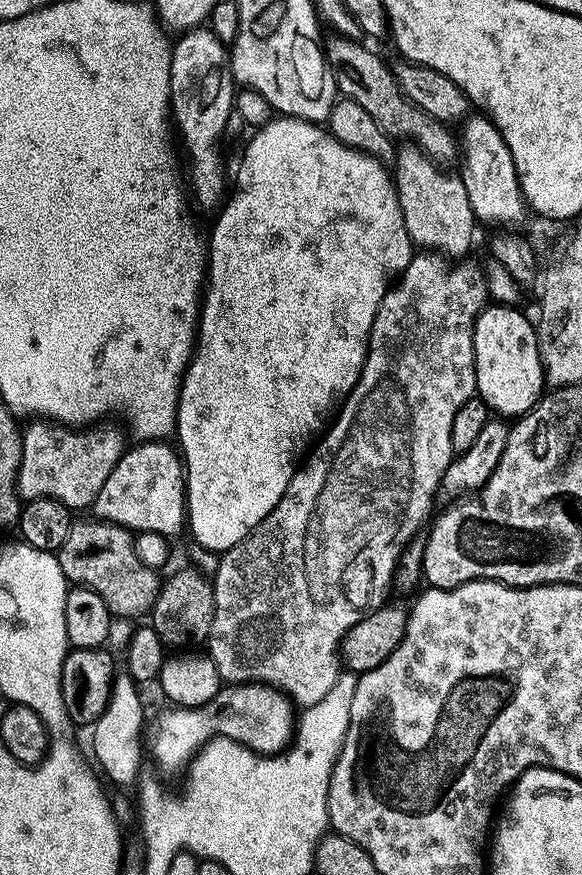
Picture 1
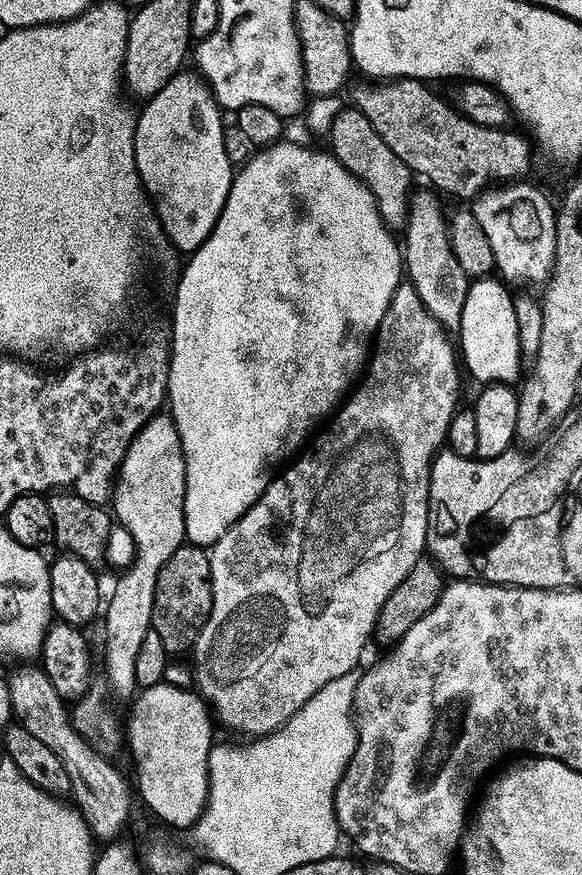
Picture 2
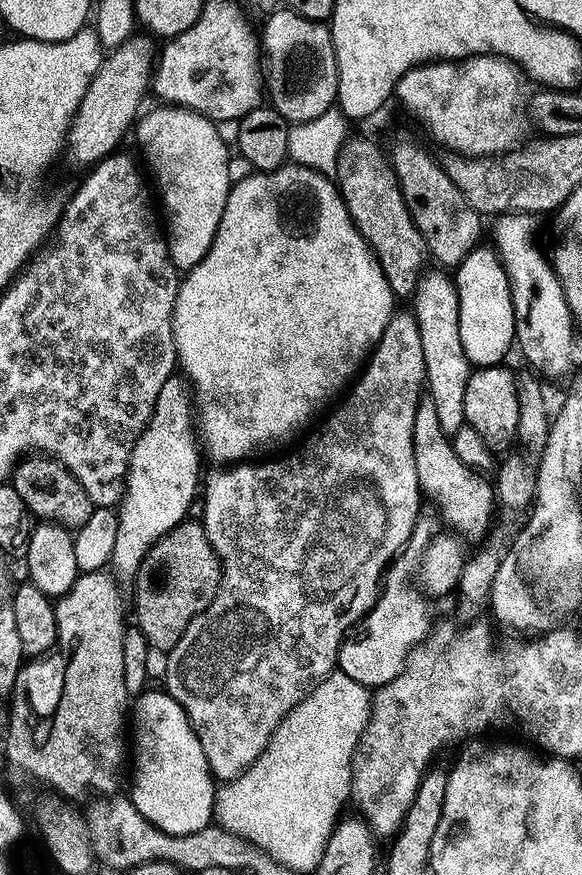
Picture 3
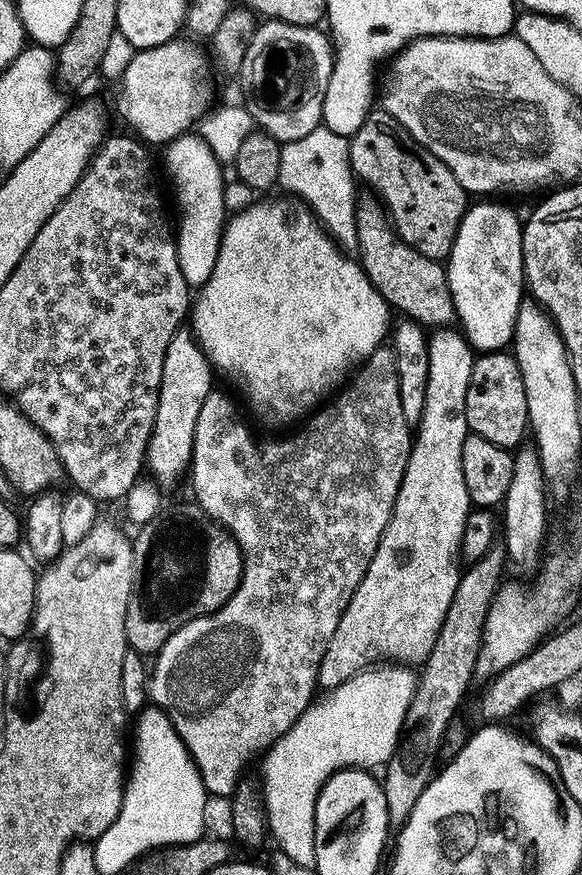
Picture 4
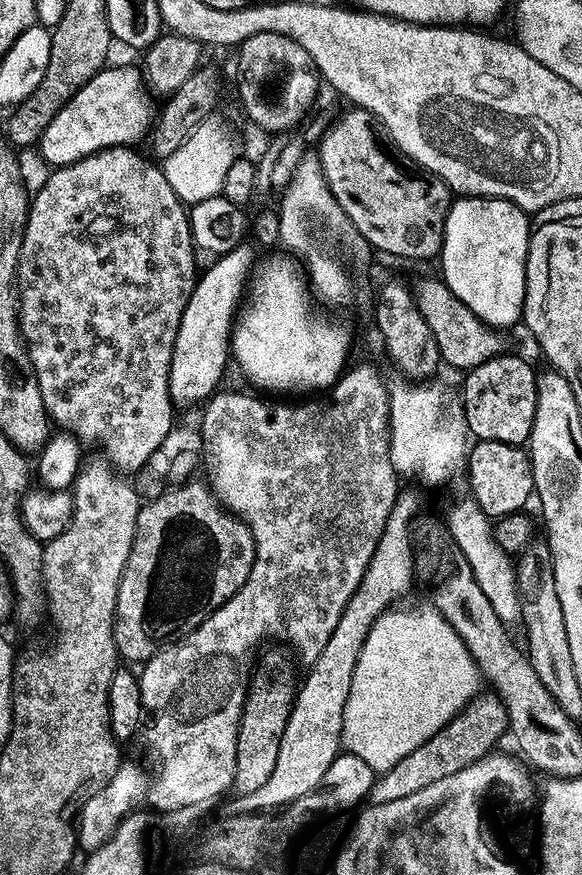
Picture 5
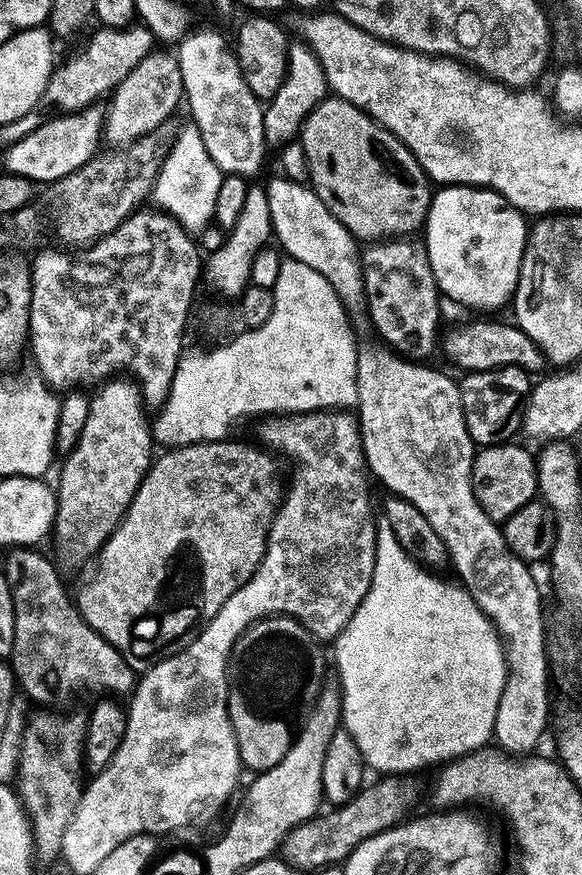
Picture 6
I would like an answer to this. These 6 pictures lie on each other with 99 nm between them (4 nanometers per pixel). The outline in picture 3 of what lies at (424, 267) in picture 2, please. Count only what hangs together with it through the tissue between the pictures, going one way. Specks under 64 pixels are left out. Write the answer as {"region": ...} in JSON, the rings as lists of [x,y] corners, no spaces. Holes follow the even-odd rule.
{"region":[[[425,271],[417,282],[411,311],[416,318],[416,325],[422,334],[422,352],[424,354],[424,372],[426,375],[426,392],[434,402],[434,410],[438,410],[438,422],[442,422],[442,430],[446,433],[457,432],[464,422],[466,406],[466,382],[470,365],[460,333],[460,303],[456,281],[447,271]]]}

